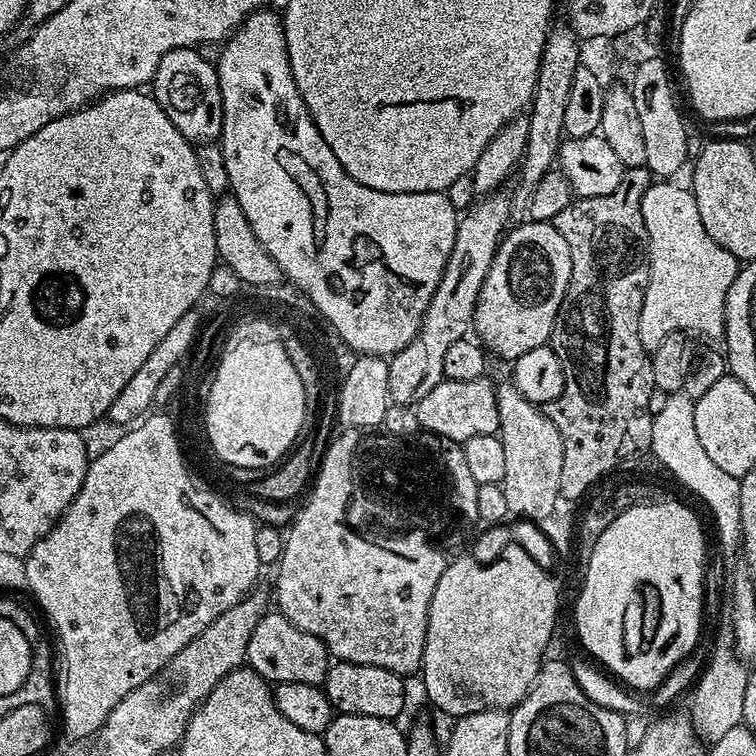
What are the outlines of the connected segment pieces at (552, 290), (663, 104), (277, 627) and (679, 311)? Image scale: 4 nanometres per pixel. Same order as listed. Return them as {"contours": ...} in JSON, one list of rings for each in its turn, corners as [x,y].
{"contours":[[[[529,219],[527,222],[517,223],[515,227],[504,234],[496,248],[494,262],[486,274],[474,317],[474,332],[477,332],[475,335],[479,343],[489,353],[497,352],[507,362],[516,361],[522,354],[526,354],[526,350],[534,350],[534,346],[549,343],[556,317],[559,316],[564,296],[568,293],[572,269],[570,246],[564,235],[556,229],[555,223]]],[[[652,54],[641,59],[636,65],[636,77],[630,81],[634,104],[641,115],[642,131],[646,142],[646,167],[653,177],[676,178],[690,160],[688,154],[688,138],[690,129],[684,125],[684,116],[676,105],[676,92],[672,89],[672,76],[668,68]]],[[[279,610],[265,611],[254,634],[250,634],[247,667],[273,685],[282,682],[306,682],[323,685],[328,676],[330,657],[328,647],[314,634],[294,626]]],[[[653,182],[647,190],[642,194],[642,222],[646,226],[646,234],[648,235],[648,285],[644,291],[644,305],[642,306],[642,318],[640,319],[640,337],[642,338],[642,346],[652,353],[658,350],[658,346],[670,334],[679,332],[681,334],[689,334],[688,332],[701,332],[704,336],[723,337],[724,323],[726,322],[726,298],[730,294],[730,286],[734,286],[734,278],[738,271],[738,261],[734,254],[730,254],[730,250],[726,250],[722,246],[718,246],[718,242],[714,242],[714,238],[710,238],[710,234],[706,234],[706,226],[702,226],[702,214],[698,214],[698,202],[694,198],[694,194],[687,187],[684,188],[680,182]]]]}

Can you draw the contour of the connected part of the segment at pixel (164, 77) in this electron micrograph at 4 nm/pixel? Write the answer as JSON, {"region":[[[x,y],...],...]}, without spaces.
{"region":[[[196,48],[170,50],[170,54],[158,62],[156,76],[150,85],[151,95],[155,96],[162,110],[166,110],[170,122],[174,122],[174,126],[178,126],[181,134],[191,140],[193,145],[219,141],[224,125],[222,90],[216,65],[200,52],[203,51]]]}

